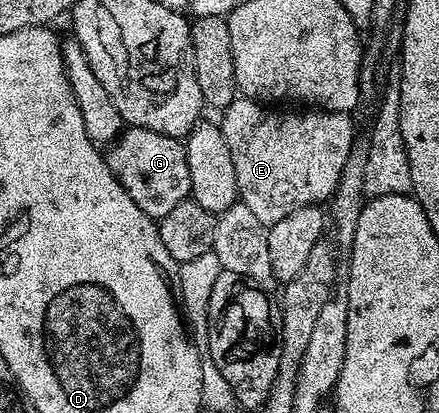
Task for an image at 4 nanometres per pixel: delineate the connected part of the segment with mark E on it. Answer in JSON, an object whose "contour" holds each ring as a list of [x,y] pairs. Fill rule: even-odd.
{"contour":[[[237,96],[222,111],[222,120],[218,125],[222,136],[226,136],[226,144],[230,148],[230,156],[234,156],[234,176],[238,180],[238,198],[262,220],[264,226],[273,226],[282,216],[294,212],[298,208],[324,204],[331,199],[338,188],[339,176],[345,167],[346,158],[357,141],[356,126],[352,123],[351,113],[343,114],[337,110],[319,108],[301,109],[301,114],[287,114],[287,109],[273,108],[254,98]]]}

